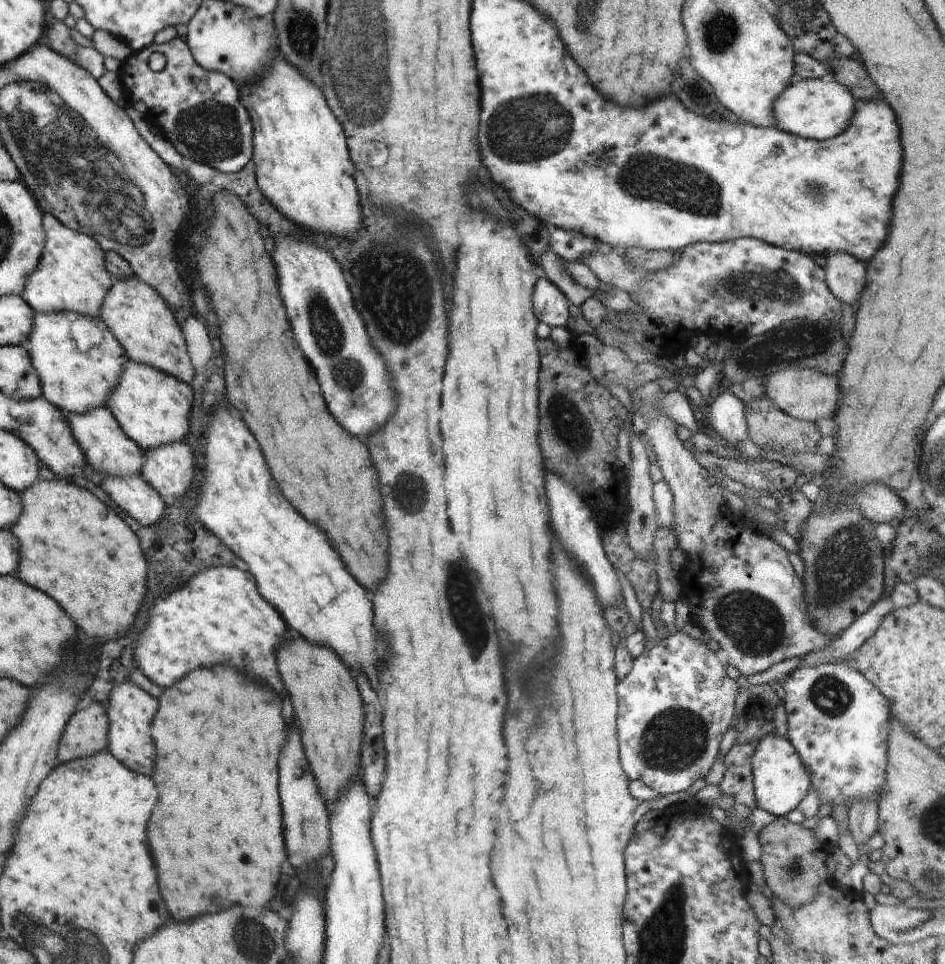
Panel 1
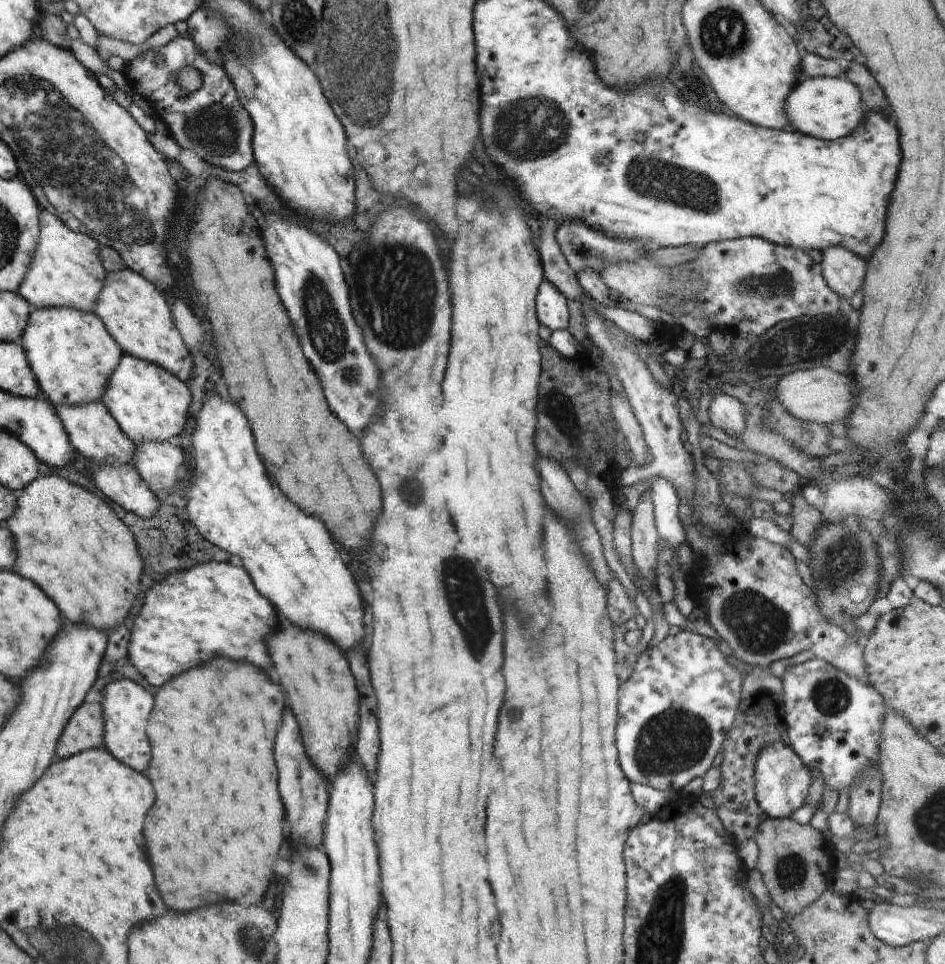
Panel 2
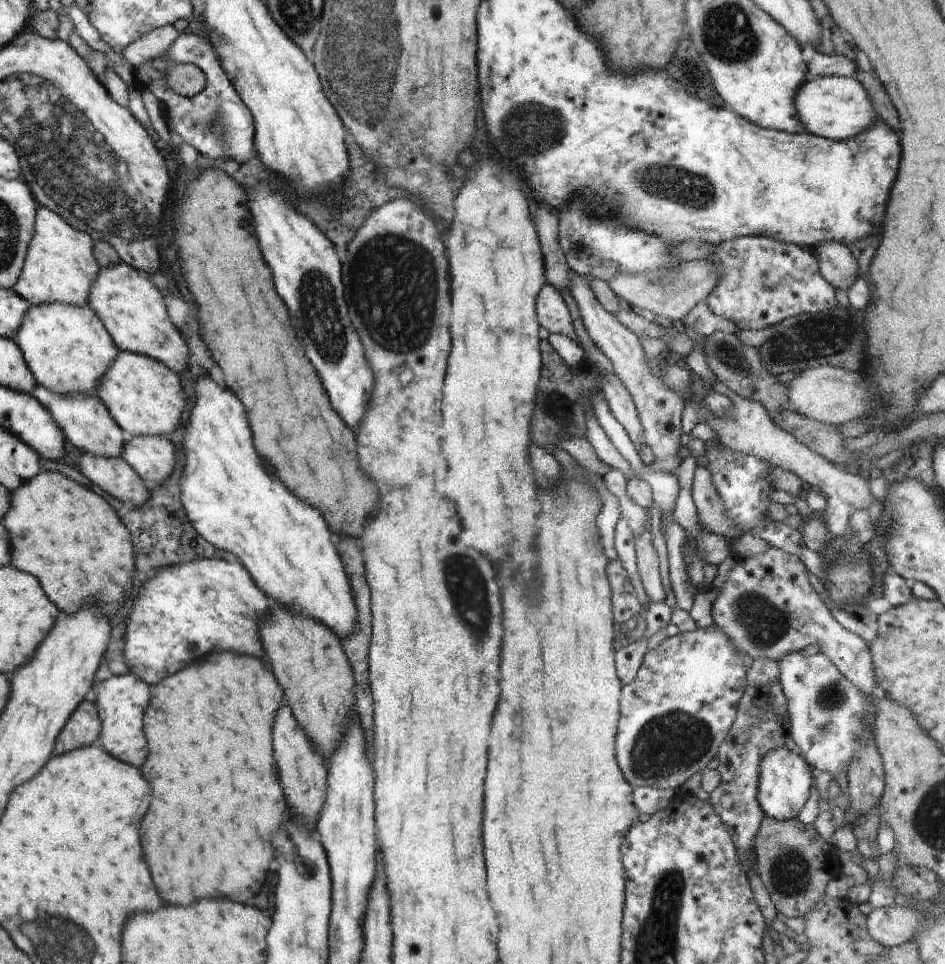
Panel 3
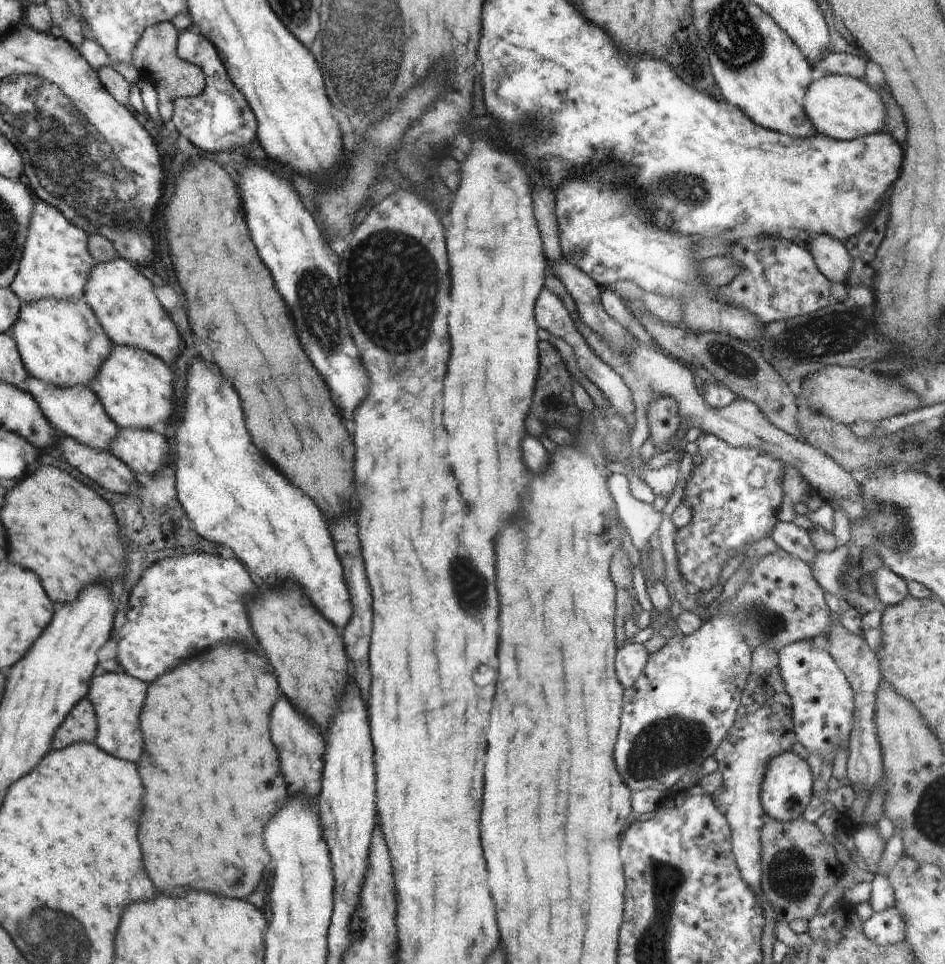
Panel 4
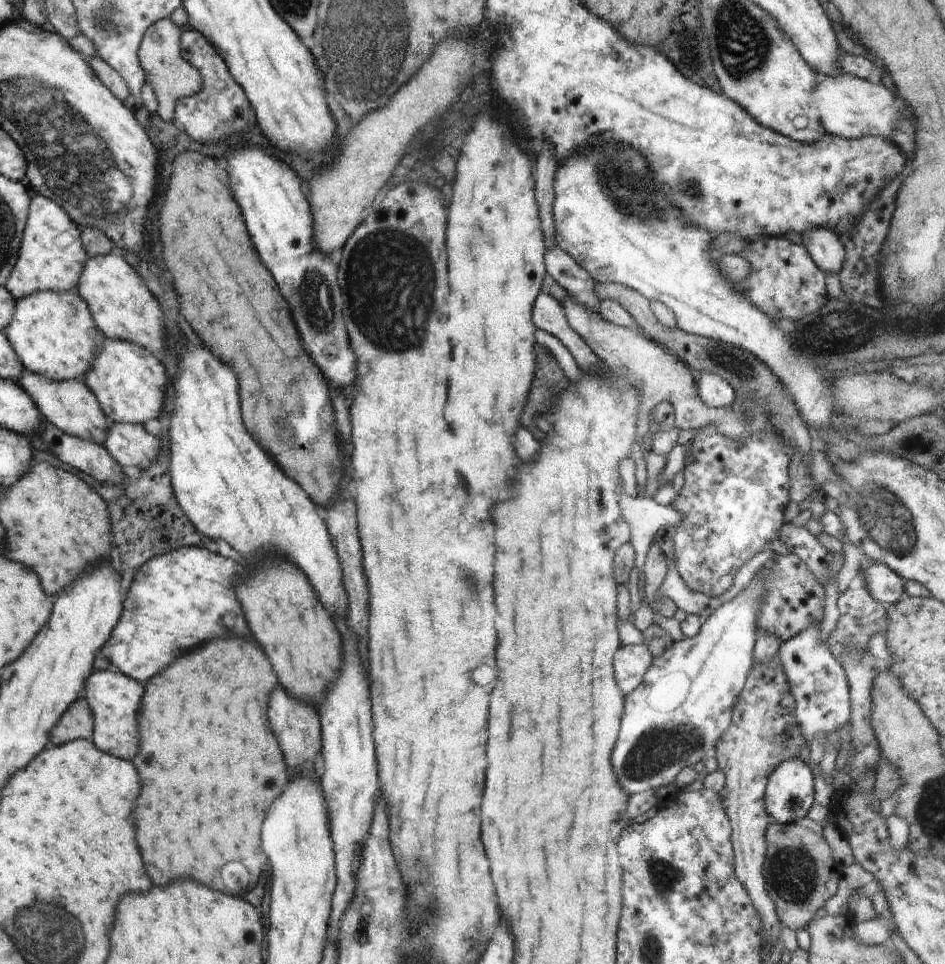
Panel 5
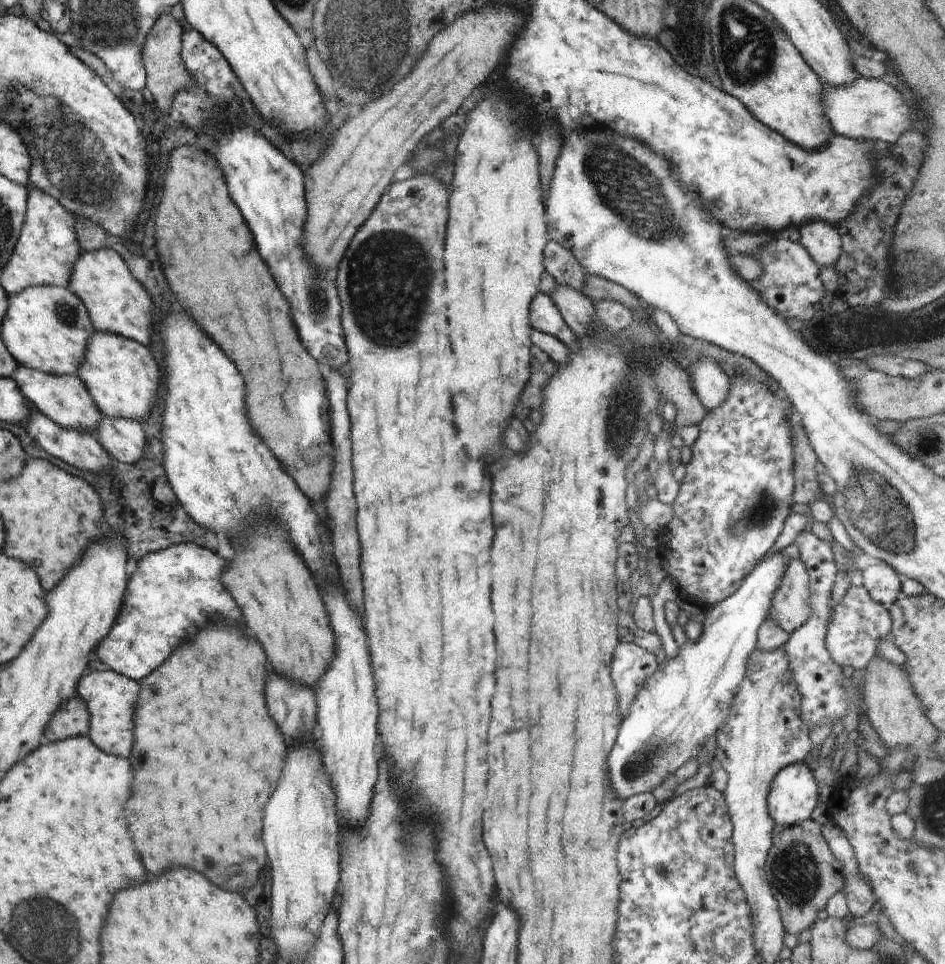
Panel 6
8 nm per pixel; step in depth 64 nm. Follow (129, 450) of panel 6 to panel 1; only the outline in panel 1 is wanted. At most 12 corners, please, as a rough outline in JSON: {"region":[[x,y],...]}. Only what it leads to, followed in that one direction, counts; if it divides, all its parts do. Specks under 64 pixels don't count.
{"region":[[174,443],[144,450],[141,477],[162,498],[184,496],[194,450]]}

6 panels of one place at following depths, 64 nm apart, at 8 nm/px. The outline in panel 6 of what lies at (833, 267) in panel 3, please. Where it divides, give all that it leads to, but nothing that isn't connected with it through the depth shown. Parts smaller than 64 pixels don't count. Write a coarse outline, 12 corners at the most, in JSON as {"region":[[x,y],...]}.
{"region":[[814,220],[799,227],[800,245],[822,266],[841,254],[837,228]]}

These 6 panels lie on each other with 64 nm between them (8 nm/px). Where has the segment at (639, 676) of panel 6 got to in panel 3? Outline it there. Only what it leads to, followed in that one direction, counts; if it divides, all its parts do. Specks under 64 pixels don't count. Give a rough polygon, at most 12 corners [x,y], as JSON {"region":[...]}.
{"region":[[650,602],[644,639],[615,651],[622,685],[630,684],[642,666],[648,640],[671,623],[665,602]]}

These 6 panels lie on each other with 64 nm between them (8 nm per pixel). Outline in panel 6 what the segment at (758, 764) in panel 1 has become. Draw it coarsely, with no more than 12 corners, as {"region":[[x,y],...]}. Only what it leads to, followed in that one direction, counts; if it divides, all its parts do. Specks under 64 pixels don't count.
{"region":[[804,762],[772,780],[767,808],[790,827],[811,819],[817,781]]}

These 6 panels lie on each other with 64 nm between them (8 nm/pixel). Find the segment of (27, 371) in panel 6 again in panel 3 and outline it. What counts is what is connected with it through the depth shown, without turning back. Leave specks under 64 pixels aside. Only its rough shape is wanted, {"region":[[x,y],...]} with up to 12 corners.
{"region":[[36,384],[69,445],[121,457],[127,436],[96,394]]}

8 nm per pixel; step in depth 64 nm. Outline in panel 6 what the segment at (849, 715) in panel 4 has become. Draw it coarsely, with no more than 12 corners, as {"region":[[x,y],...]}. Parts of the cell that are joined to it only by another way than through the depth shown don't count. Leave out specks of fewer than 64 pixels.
{"region":[[795,543],[810,617],[785,646],[812,730],[848,710],[842,670],[825,637],[839,572],[830,544]]}

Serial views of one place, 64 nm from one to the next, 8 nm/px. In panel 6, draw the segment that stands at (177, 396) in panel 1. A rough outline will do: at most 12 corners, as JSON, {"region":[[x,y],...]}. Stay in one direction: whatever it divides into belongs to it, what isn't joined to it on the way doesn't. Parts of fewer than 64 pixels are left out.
{"region":[[95,331],[77,376],[101,414],[147,418],[161,370],[149,348]]}

